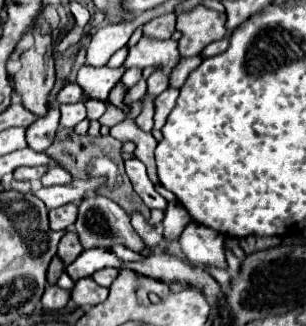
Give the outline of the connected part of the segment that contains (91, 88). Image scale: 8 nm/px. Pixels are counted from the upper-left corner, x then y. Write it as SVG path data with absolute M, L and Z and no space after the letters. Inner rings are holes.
M81 66L81 70L75 76L75 82L81 86L81 90L87 98L105 102L109 98L109 92L113 90L113 86L121 80L123 72L125 72L125 68L109 70L107 66L101 66L101 68Z

